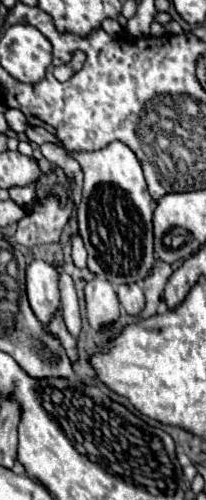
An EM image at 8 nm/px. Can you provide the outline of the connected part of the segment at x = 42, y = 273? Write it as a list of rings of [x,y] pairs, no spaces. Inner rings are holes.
[[[32,261],[26,269],[26,293],[34,315],[42,323],[50,323],[60,309],[60,275],[54,265],[46,261]]]

